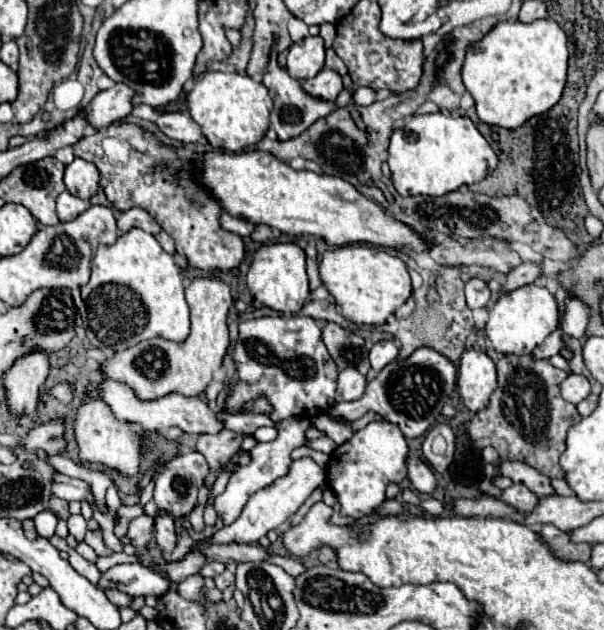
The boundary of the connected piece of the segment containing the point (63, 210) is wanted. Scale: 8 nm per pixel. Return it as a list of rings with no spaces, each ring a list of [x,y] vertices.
[[[63,191],[57,197],[57,215],[59,215],[59,221],[73,221],[85,209],[87,209],[87,201],[71,195],[69,191]]]

